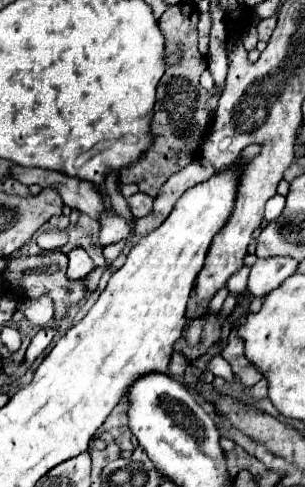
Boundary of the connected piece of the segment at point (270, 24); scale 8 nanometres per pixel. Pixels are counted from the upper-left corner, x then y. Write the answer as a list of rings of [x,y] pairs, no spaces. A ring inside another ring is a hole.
[[[269,17],[269,19],[261,19],[257,29],[259,29],[259,39],[261,41],[269,41],[273,29],[275,29],[275,23],[277,23],[277,17]]]

